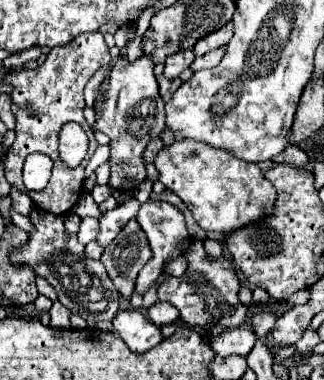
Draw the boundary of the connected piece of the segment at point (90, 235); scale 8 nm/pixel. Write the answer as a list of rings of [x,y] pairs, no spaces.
[[[83,218],[83,220],[81,220],[81,228],[79,228],[79,232],[77,232],[77,238],[79,238],[81,244],[87,244],[87,242],[95,240],[97,232],[99,232],[99,222],[97,222],[97,218]]]

